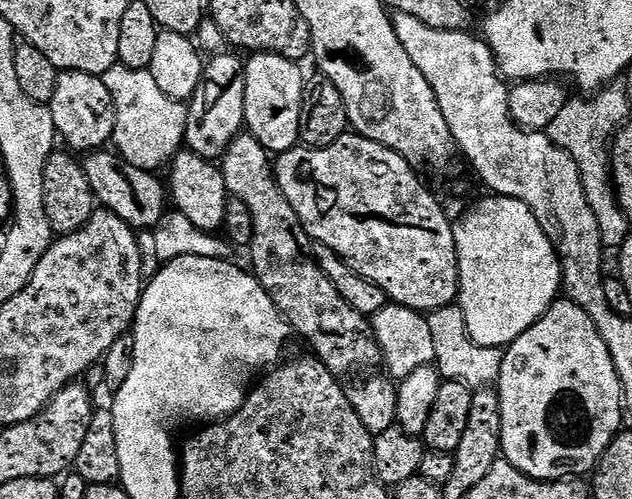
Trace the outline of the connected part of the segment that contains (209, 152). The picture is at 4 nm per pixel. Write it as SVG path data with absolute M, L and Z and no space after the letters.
M217 53L201 69L201 80L192 99L188 100L189 112L184 112L184 146L199 157L210 161L219 161L227 153L231 141L242 134L245 127L245 98L247 81L245 80L246 60L240 54Z

